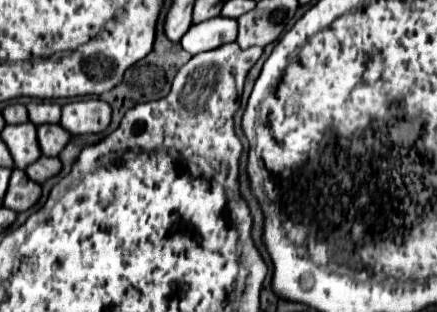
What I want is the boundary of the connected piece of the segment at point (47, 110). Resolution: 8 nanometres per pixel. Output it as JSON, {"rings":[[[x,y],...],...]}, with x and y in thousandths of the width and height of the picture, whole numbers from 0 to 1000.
{"rings":[[[85,324],[62,337],[66,356],[66,381],[80,401],[98,401],[98,394],[135,394],[140,388],[140,343],[130,330],[108,330],[108,324]]]}

